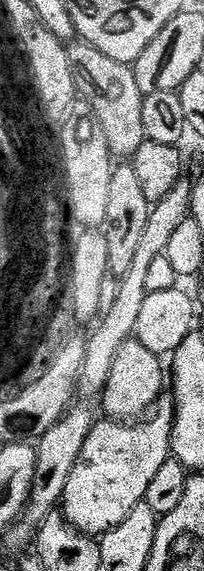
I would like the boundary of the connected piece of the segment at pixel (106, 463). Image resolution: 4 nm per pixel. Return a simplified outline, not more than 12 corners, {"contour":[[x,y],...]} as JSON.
{"contour":[[175,403],[96,420],[61,512],[98,539],[171,457]]}

